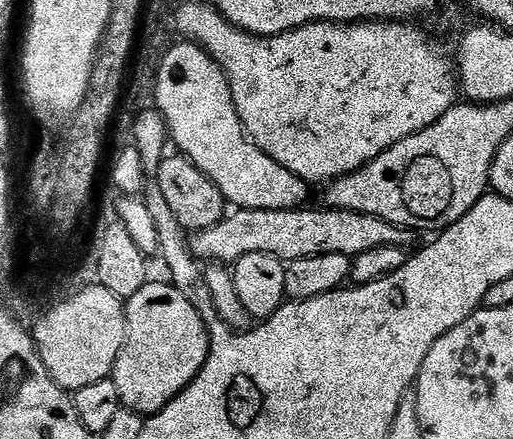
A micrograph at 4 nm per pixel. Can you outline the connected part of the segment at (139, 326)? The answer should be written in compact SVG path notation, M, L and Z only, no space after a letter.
M146 282L143 290L139 290L139 294L125 304L125 345L111 377L115 390L119 390L122 405L142 414L152 414L166 408L197 377L209 353L209 331L205 329L201 313L191 306L191 302L187 302L187 298L183 298L183 294L179 294L172 283L153 283Z

